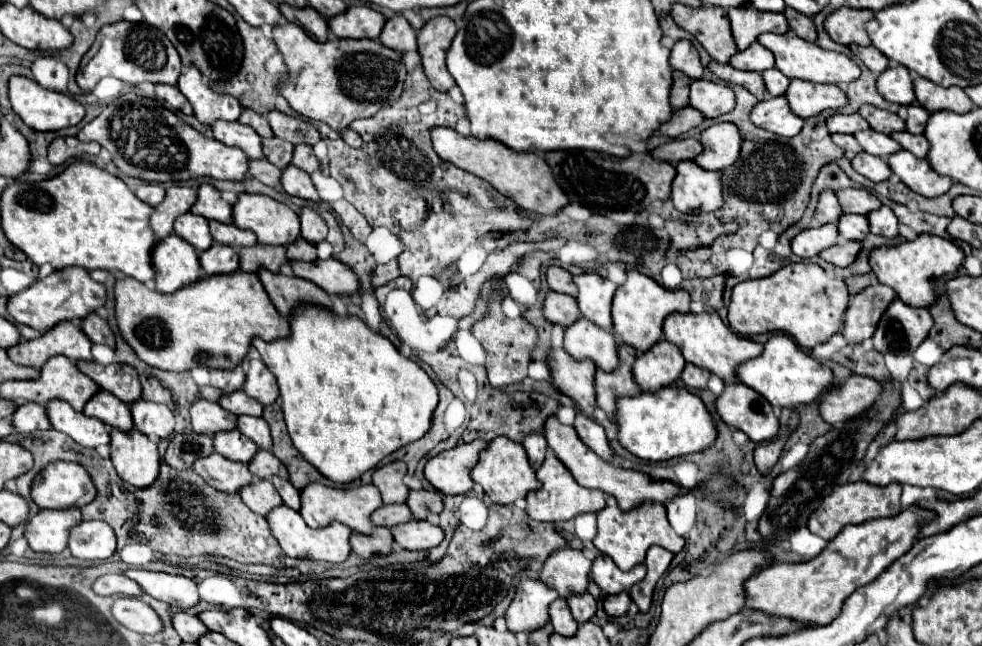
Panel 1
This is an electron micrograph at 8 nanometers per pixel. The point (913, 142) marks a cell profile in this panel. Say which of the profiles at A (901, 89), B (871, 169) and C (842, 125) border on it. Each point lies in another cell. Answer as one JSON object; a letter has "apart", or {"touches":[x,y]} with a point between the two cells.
{"A":"apart","B":"apart","C":"apart"}

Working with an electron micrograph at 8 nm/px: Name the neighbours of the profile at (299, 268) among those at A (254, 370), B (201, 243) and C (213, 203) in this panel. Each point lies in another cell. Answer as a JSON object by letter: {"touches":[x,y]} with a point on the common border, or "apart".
{"A":"apart","B":"apart","C":"apart"}

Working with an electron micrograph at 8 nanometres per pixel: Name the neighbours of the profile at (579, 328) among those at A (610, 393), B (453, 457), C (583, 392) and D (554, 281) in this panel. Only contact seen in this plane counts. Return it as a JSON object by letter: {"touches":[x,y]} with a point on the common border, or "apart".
{"A":{"touches":[617,365]},"B":"apart","C":{"touches":[580,359]},"D":"apart"}

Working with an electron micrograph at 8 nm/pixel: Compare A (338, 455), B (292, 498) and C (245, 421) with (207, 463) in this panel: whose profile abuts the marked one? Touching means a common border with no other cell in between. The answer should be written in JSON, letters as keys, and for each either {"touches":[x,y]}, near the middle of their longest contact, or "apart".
{"A":"apart","B":"apart","C":"apart"}

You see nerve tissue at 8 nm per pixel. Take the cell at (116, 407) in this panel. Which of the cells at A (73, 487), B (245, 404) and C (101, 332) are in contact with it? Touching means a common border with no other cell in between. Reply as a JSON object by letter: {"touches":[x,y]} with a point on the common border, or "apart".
{"A":"apart","B":"apart","C":"apart"}

